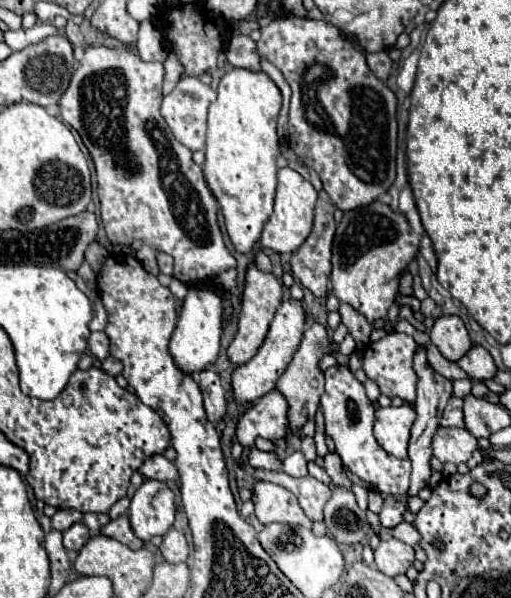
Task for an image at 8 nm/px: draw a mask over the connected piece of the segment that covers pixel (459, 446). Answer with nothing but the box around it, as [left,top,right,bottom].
[431,427,477,463]

